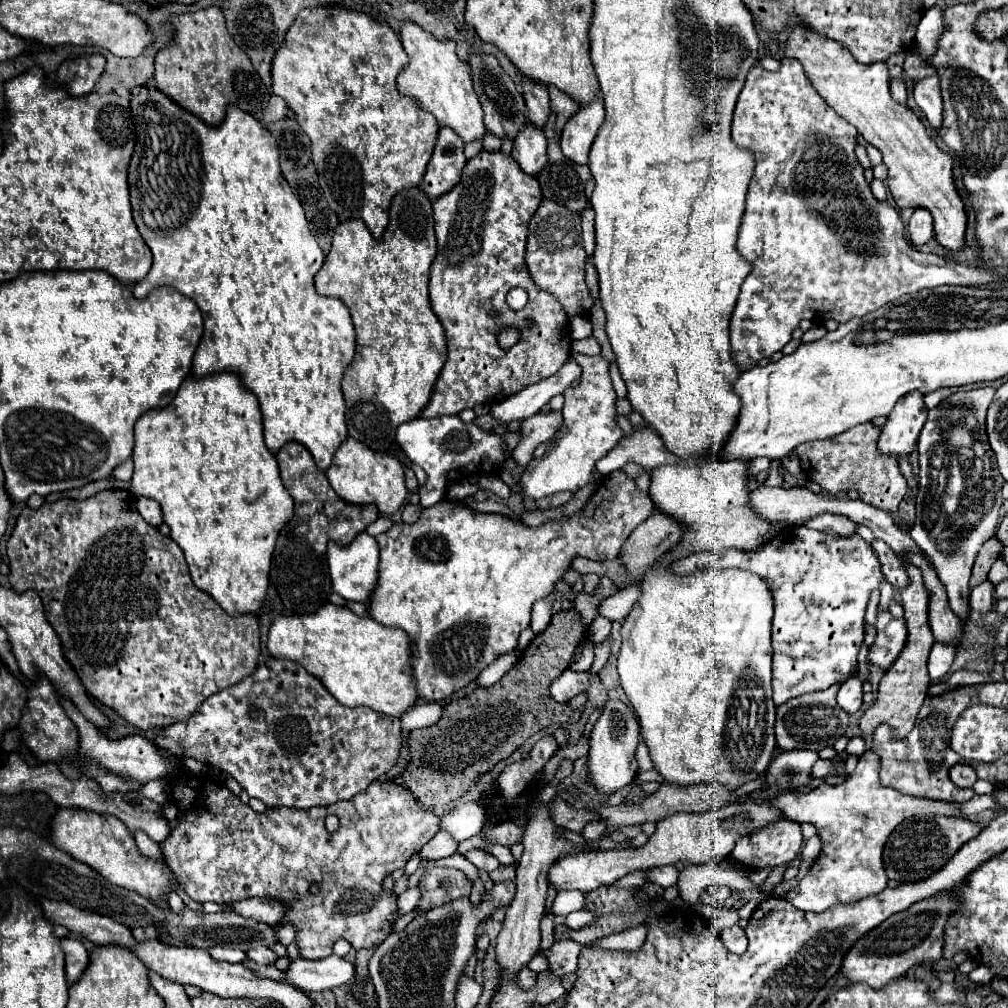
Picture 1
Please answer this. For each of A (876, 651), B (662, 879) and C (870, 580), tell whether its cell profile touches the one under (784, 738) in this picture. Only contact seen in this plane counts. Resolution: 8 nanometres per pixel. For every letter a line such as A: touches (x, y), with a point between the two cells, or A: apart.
A: apart
B: apart
C: touches (806, 693)

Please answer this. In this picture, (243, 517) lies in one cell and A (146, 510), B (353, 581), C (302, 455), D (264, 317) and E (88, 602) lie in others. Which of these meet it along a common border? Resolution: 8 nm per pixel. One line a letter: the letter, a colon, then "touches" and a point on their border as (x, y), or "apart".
A: touches (156, 502)
B: apart
C: touches (289, 520)
D: touches (246, 390)
E: touches (203, 590)

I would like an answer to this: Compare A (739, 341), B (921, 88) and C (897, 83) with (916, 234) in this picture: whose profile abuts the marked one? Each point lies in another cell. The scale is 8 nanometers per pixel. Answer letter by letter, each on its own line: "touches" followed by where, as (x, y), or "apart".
A: touches (908, 240)
B: apart
C: apart

